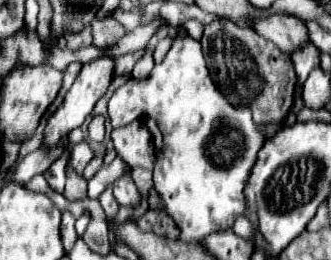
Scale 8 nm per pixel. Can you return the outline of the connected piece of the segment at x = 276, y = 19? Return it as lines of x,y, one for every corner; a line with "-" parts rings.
268,16
254,22
254,30
264,36
266,40
272,40
280,50
292,54
292,50
302,48
308,44
308,28
300,18
292,16

